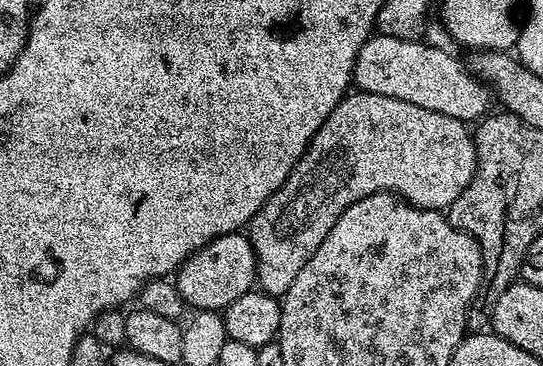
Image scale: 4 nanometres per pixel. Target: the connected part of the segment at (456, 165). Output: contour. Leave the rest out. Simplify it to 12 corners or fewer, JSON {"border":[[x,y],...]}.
{"border":[[348,91],[251,220],[283,297],[353,202],[447,210],[464,121]]}

